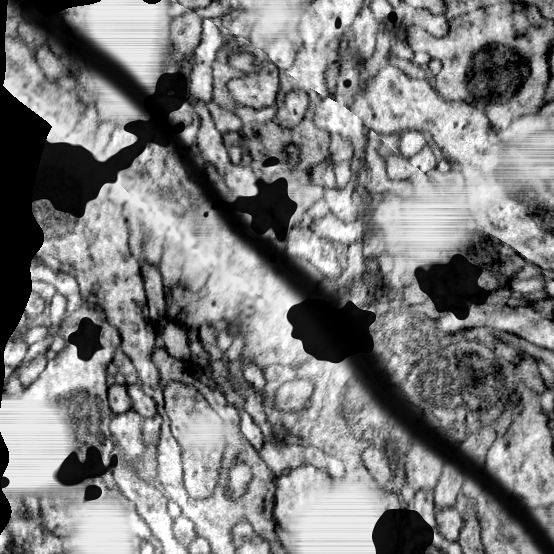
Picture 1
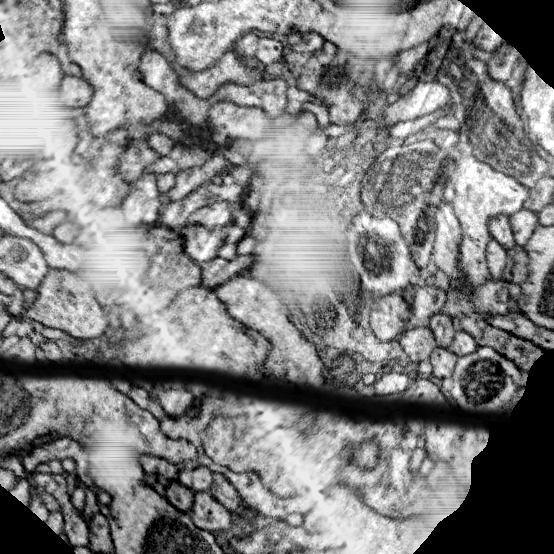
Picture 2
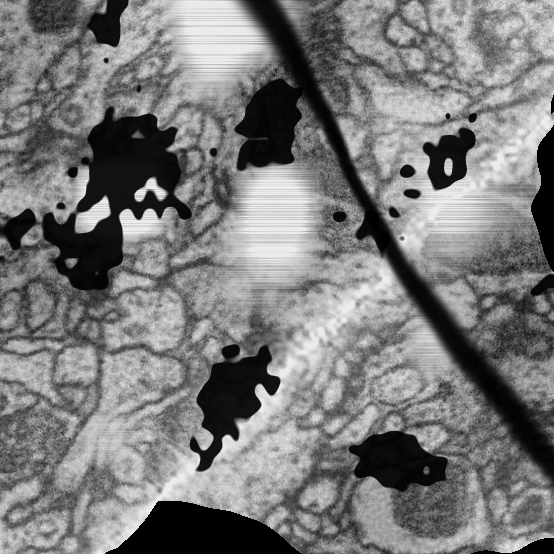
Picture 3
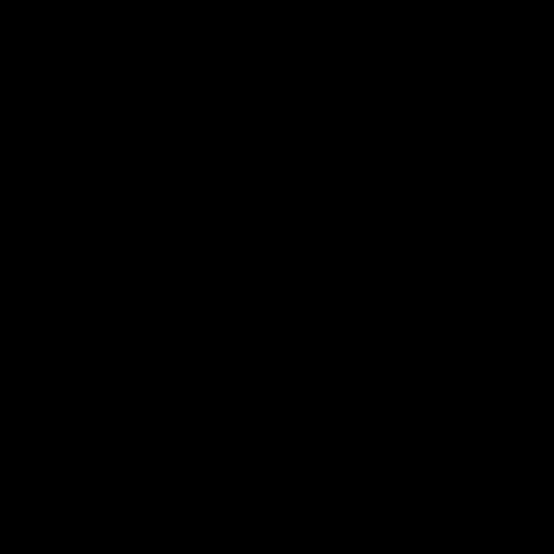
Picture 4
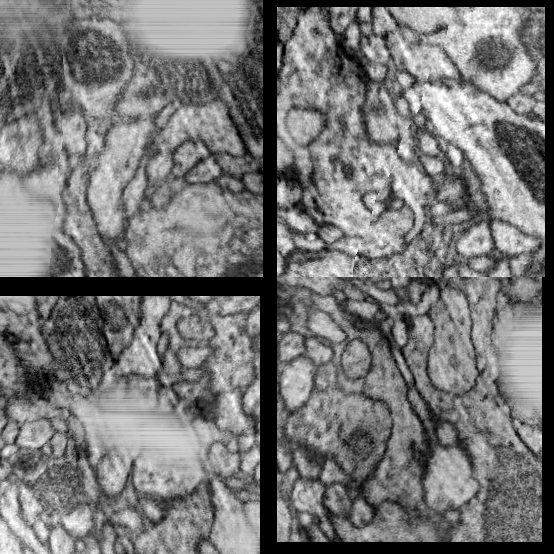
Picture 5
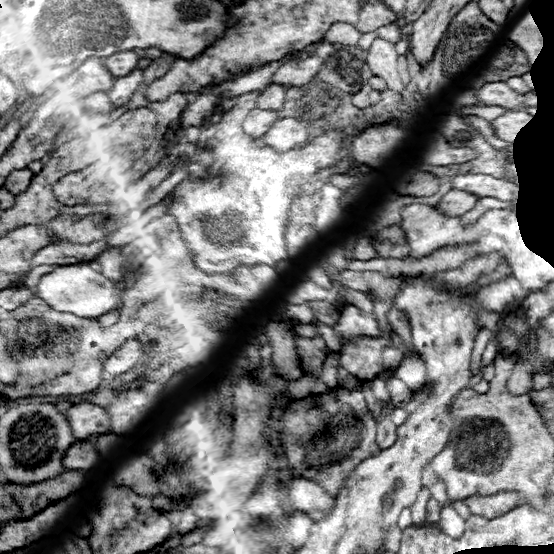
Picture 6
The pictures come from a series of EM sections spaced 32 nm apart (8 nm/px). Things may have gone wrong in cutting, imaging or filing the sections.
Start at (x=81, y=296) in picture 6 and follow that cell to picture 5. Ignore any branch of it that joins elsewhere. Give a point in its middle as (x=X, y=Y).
(x=450, y=483)

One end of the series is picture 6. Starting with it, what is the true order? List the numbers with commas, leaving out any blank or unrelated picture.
6, 1, 2, 3, 5

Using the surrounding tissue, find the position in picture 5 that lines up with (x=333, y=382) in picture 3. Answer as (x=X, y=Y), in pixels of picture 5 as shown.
(x=368, y=307)

